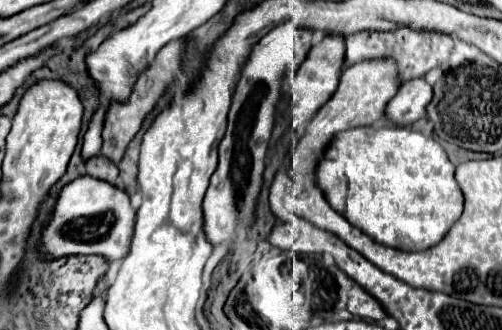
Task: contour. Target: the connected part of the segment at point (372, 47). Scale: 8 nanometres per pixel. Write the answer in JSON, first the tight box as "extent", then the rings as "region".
{"extent":[347,27,453,81],"region":[[[397,27],[393,31],[357,31],[347,35],[347,63],[357,63],[363,59],[375,57],[395,57],[399,63],[401,81],[409,81],[415,77],[423,77],[433,67],[445,63],[451,55],[453,39],[439,31],[415,31],[409,27]]]}

